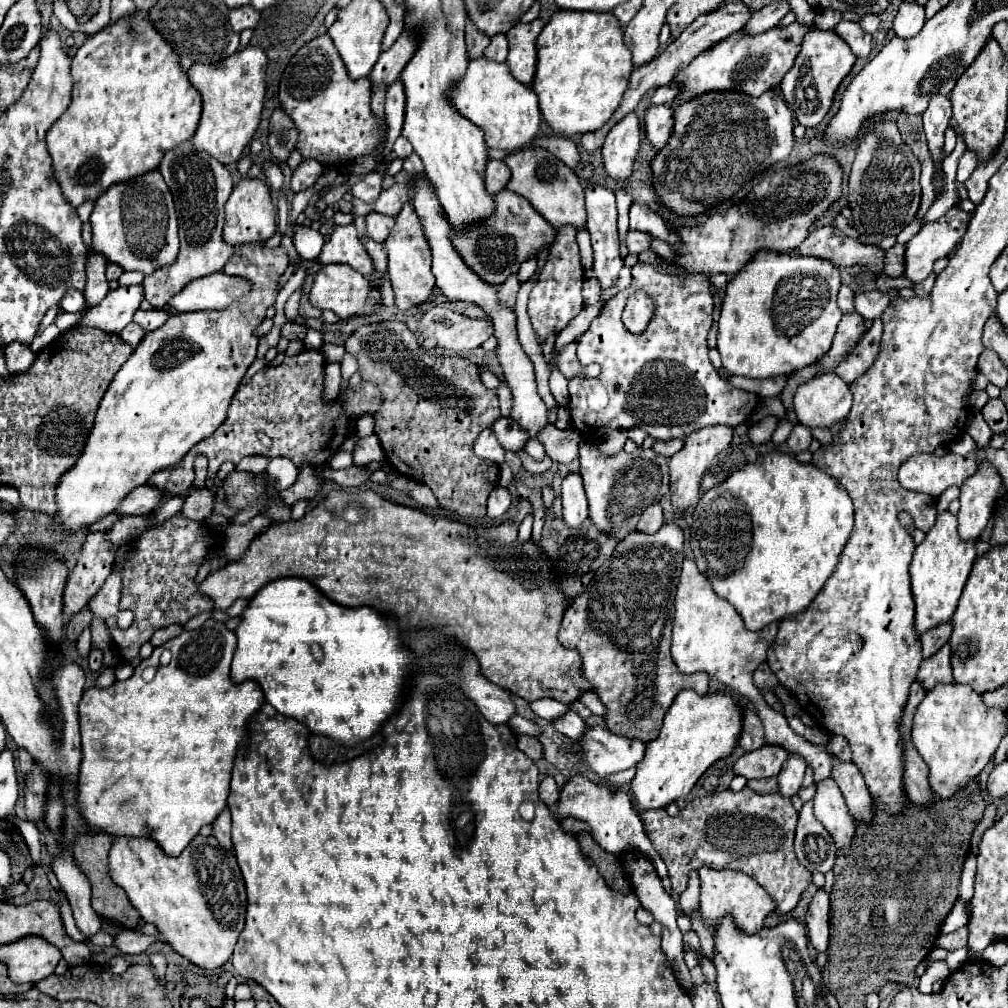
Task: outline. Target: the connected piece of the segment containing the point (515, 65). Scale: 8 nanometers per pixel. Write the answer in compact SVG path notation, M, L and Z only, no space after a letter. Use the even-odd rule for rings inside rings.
M535 19L531 23L517 23L509 33L509 57L507 63L511 67L511 73L517 81L531 85L533 75L537 69L537 35L543 29L543 21Z

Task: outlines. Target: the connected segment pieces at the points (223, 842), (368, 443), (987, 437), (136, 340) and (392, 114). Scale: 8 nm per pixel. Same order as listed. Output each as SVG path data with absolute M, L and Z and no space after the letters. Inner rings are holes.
M228 808L223 809L213 821L213 837L223 849L231 849L231 815Z
M377 435L363 437L363 439L359 439L355 443L355 449L353 449L353 465L365 467L371 461L381 461L381 459L383 459L383 449L381 449L381 443L379 443Z
M975 411L975 413L971 415L971 421L969 421L967 431L969 431L969 435L971 435L983 449L989 449L989 441L991 441L991 437L993 437L995 433L989 429L989 425L985 423L985 419L981 417L979 411Z
M133 321L119 333L121 335L121 339L123 341L127 341L129 345L133 345L133 347L137 347L139 343L141 343L141 335L143 335L143 331L141 331L141 327L139 325L135 325Z
M401 79L393 81L393 85L387 87L387 99L385 99L385 121L389 127L389 151L393 147L393 141L397 141L397 137L401 135L401 127L403 127L403 117L405 117L405 89L401 85Z

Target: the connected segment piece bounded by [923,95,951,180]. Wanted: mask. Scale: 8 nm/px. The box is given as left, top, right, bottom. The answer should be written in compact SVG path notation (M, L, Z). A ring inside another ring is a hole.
M933 95L929 101L929 107L923 113L923 129L929 141L929 151L931 151L934 162L933 180L942 171L937 170L943 149L943 139L945 139L945 129L949 127L951 119L951 101L945 95Z

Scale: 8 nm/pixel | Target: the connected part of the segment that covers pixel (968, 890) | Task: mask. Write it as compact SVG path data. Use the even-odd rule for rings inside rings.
M971 853L971 857L965 861L965 869L963 869L961 885L959 885L959 899L971 901L973 887L975 887L975 855Z

